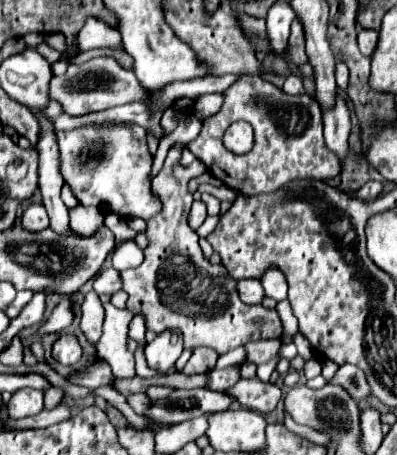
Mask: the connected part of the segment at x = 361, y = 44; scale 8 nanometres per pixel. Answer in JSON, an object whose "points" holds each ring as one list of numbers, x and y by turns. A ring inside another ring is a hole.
{"points":[[360,28,358,30,358,48,364,56,370,56,374,52,376,42,378,42,378,32,376,30,370,30,370,28]]}

